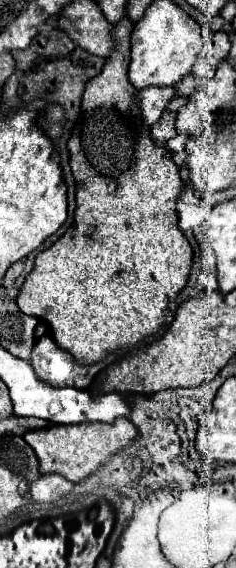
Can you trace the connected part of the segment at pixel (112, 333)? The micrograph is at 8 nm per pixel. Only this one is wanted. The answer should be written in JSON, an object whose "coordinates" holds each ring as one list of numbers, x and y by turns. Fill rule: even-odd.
{"coordinates":[[123,19,119,23,115,23,115,29,113,29,113,35,115,35,115,51,111,53,111,57,107,59,103,71,89,79,85,89,83,89,83,97,81,97,81,111,79,111,79,119,75,123,75,127,71,129,71,137,67,141,67,149,69,149,69,165,71,165,71,173,75,177,75,183,77,183,77,209,75,209,75,219,71,223,71,227,49,247,45,249,43,253,37,255,35,259,35,267,33,271,29,273,29,277,25,279,19,295,17,295,17,305,19,309,25,313,25,315,33,315,37,319,43,319,51,325,53,329,53,339,55,343,69,351,81,365,93,365,97,361,101,361,107,353,115,351,115,349,125,349,125,347,131,347,135,343,139,343,143,337,155,333,161,323,163,323,163,311,167,309,167,305,171,301,175,301,175,297,179,295,179,291,185,287,187,283,187,277,189,277,189,271,191,271,191,259,193,259,193,249,189,245,189,241,185,239,183,231,179,229,177,225,177,209,175,209,175,203,177,203,177,197,181,195,181,189,183,189,183,181,179,177,179,167,173,163,171,159,171,151,157,143,153,137,151,137,151,131,149,127,143,123,143,117,141,117,141,107,135,99,137,95,137,89,131,85,131,81,127,79,127,67,129,67,129,35,133,31,133,23,129,19]]}

